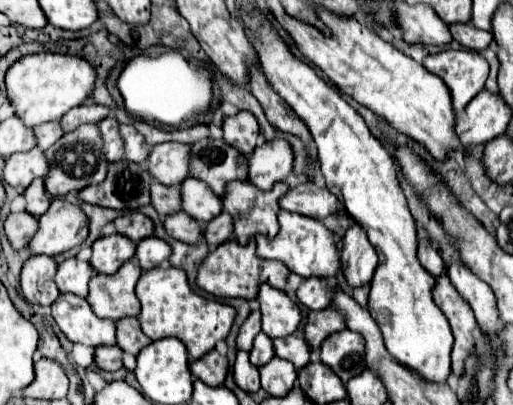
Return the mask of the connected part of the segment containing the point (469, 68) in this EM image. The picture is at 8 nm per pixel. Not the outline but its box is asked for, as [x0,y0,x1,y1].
[424,49,488,111]

